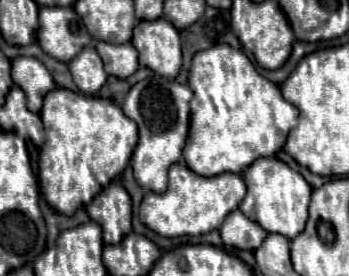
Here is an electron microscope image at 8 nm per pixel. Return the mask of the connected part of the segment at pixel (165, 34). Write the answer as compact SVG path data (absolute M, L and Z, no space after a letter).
M167 19L141 21L133 29L133 47L139 51L139 65L175 79L181 69L181 39L179 31Z

